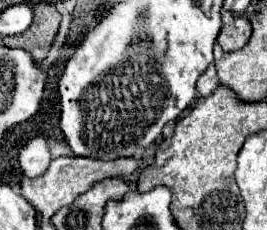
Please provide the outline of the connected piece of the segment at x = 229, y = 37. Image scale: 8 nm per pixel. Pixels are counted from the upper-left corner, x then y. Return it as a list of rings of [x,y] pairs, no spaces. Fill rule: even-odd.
[[[236,16],[232,24],[224,24],[218,36],[218,44],[224,52],[240,50],[250,40],[250,22],[244,16]]]

